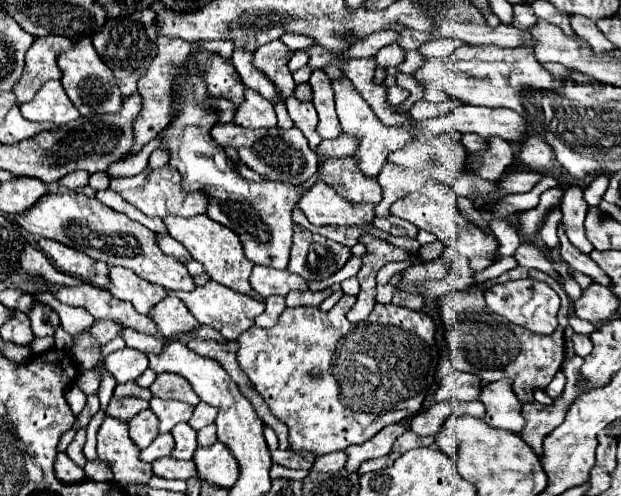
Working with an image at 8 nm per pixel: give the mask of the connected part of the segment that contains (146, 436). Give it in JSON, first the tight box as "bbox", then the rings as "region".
{"bbox":[129,409,159,449],"region":[[[149,409],[141,411],[139,415],[135,415],[129,421],[129,437],[141,449],[145,449],[157,435],[159,435],[159,431],[157,431],[157,417]]]}

